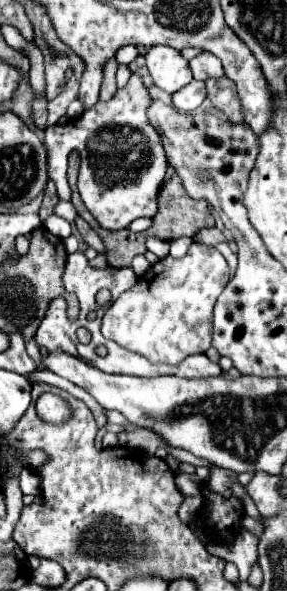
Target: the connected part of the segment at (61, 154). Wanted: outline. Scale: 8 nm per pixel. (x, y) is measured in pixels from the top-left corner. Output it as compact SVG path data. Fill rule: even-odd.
M131 75L129 83L119 89L111 101L93 105L67 125L53 125L43 131L43 143L49 155L49 179L55 183L57 195L59 189L69 189L65 177L67 155L77 149L81 153L77 181L81 199L99 225L109 231L125 229L137 217L153 217L157 213L157 191L165 179L167 159L157 131L147 121L147 105L147 87L137 75ZM115 191L117 201L111 201Z

